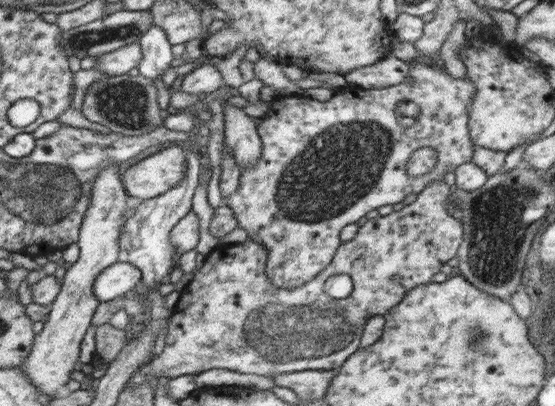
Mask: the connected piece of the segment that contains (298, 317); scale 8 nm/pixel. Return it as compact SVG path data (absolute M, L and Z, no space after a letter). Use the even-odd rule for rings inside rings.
M443 179L432 181L425 189L420 190L417 194L416 200L406 205L400 211L395 211L386 215L368 219L364 225L359 227L357 235L350 239L350 241L342 242L338 247L334 259L330 264L318 273L311 281L304 283L301 287L293 289L276 288L268 279L265 268L268 262L268 249L264 245L257 243L251 239L235 244L235 245L218 245L212 252L210 252L204 261L203 266L197 270L193 276L190 276L186 282L180 287L181 295L177 303L173 307L173 312L168 319L168 333L165 341L165 349L163 353L155 355L153 359L146 365L142 366L129 379L128 384L138 385L145 381L155 380L159 377L169 377L170 379L177 378L183 375L197 375L203 371L211 369L227 369L243 374L254 374L264 377L273 377L279 374L294 373L301 371L329 371L331 369L339 369L344 365L344 362L359 349L362 331L366 321L374 315L385 314L397 305L405 293L413 289L416 285L423 285L432 281L433 275L439 272L441 267L456 256L457 250L461 245L463 239L462 223L453 216L447 213L446 201L451 192L449 186L445 184ZM395 275L400 276L399 282L393 281Z

